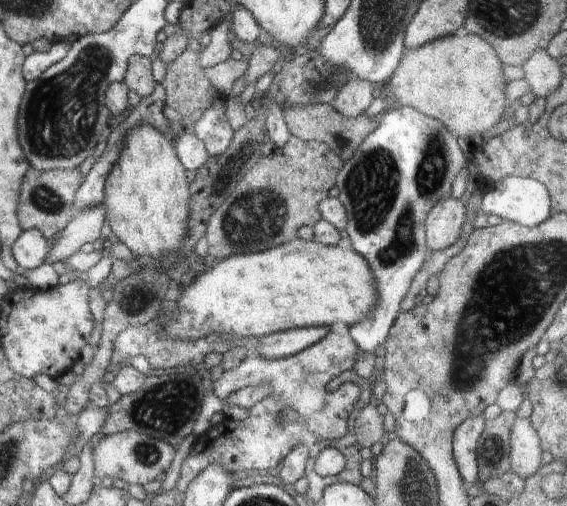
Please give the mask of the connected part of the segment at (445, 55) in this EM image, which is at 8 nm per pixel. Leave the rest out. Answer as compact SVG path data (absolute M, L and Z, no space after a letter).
M455 33L433 39L419 47L407 48L389 79L388 91L395 93L399 99L397 102L401 105L413 105L417 111L441 121L457 138L469 139L475 135L483 135L491 127L495 127L508 107L509 100L505 89L509 80L503 74L503 68L504 65L497 59L495 51L489 47L489 43L481 41L481 37Z

